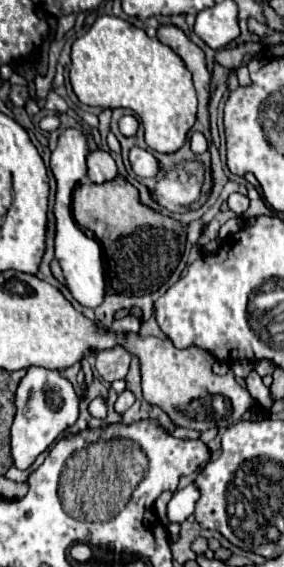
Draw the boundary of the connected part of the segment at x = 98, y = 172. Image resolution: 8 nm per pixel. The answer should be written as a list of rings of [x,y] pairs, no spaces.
[[[97,149],[87,155],[87,177],[93,183],[111,181],[115,175],[117,175],[117,165],[107,151]]]

